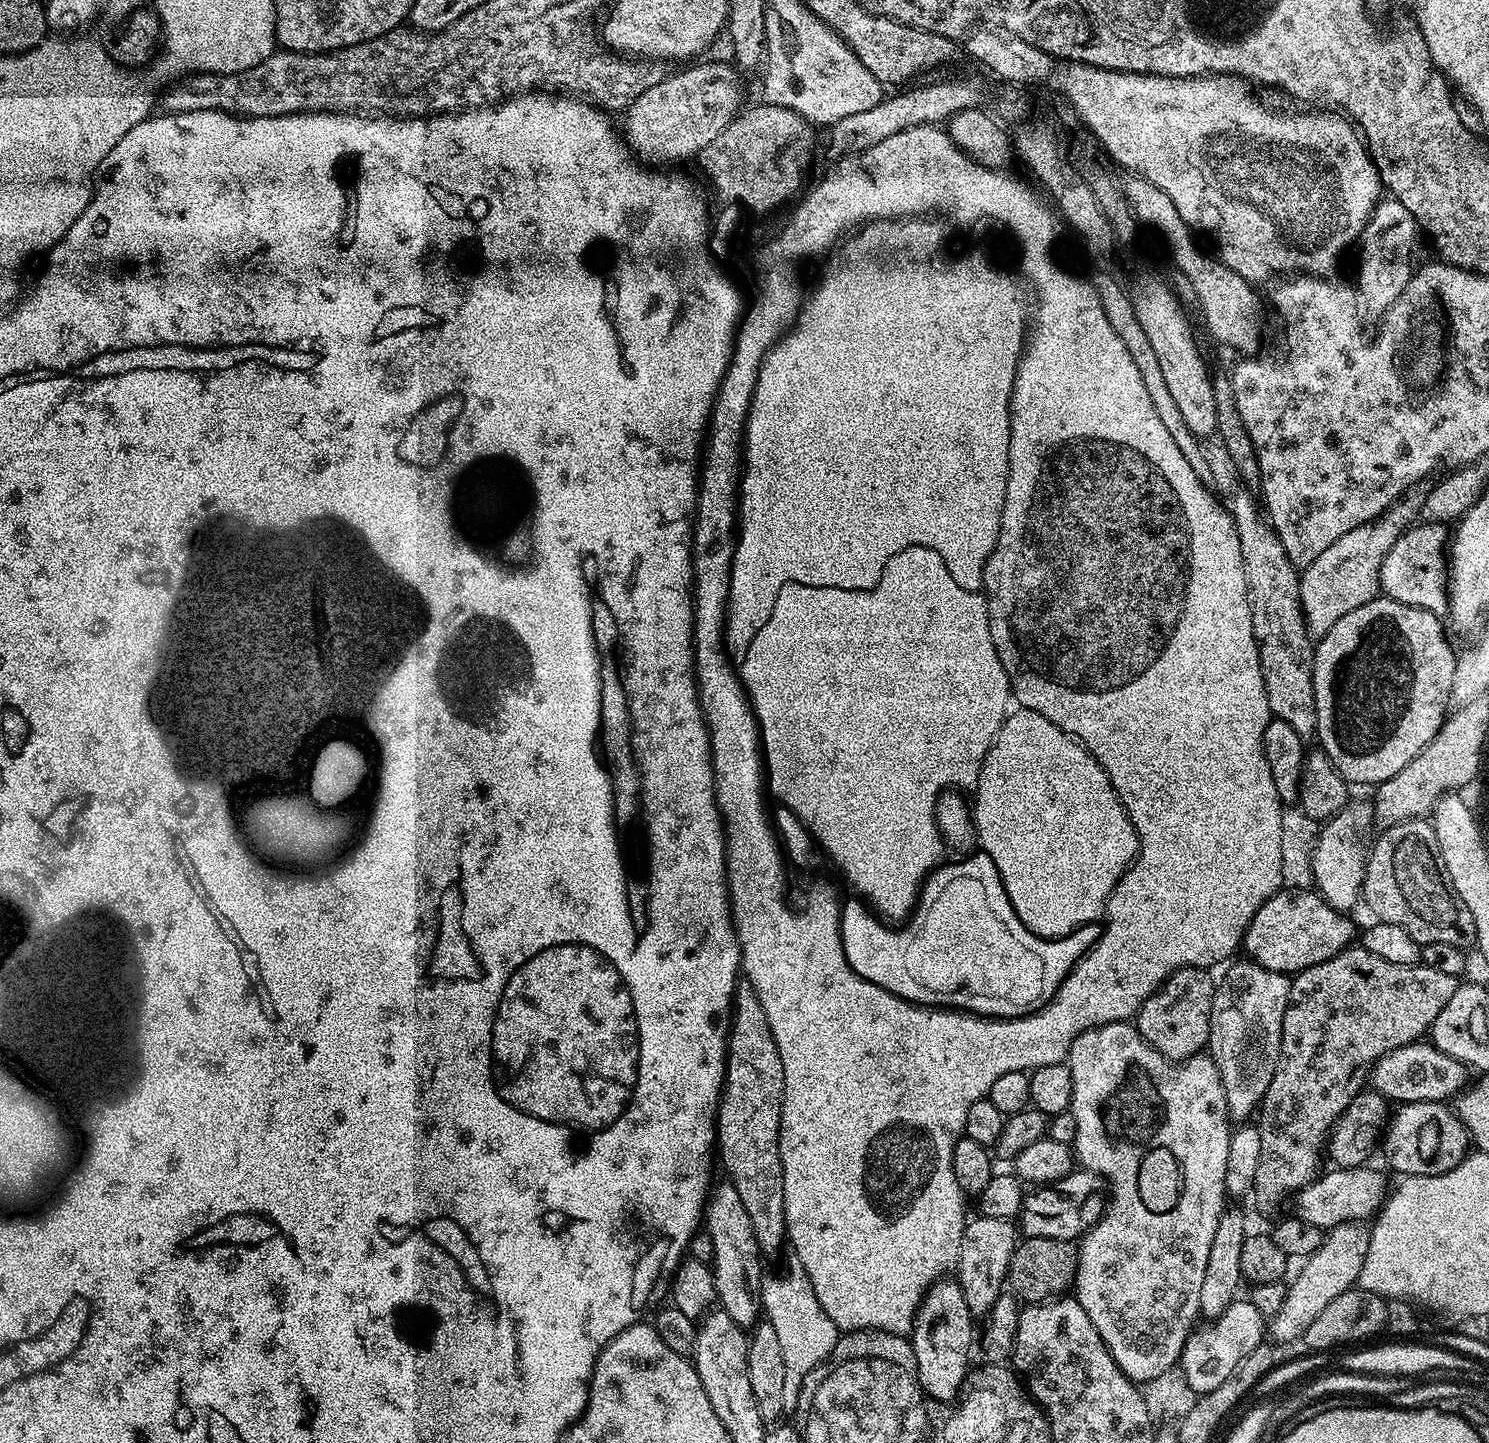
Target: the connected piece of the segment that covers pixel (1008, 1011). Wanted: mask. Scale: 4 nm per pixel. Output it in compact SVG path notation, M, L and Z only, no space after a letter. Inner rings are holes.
M984 852L957 864L941 863L924 879L912 915L899 926L889 926L863 899L844 900L840 909L840 933L846 962L863 980L901 996L912 1004L941 1010L959 1010L981 1018L1017 1020L1045 1008L1056 996L1072 968L1096 945L1102 931L1099 923L1076 928L1068 936L1035 936L1014 914L1002 886L998 866Z

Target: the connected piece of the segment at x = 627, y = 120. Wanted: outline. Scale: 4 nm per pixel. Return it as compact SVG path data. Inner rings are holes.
M712 60L709 64L696 62L691 66L684 66L681 72L665 75L658 86L650 86L646 94L631 101L623 113L624 128L622 135L629 148L641 161L652 166L668 166L671 160L688 160L699 157L700 152L726 130L728 123L741 111L740 80L736 77L737 69L731 63L723 64L720 60Z

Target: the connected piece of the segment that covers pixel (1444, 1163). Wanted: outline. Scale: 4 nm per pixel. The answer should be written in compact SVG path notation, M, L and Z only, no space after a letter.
M1439 1100L1399 1105L1383 1129L1382 1148L1383 1144L1385 1162L1400 1172L1401 1177L1442 1174L1458 1166L1470 1151L1470 1137L1464 1123L1447 1103Z

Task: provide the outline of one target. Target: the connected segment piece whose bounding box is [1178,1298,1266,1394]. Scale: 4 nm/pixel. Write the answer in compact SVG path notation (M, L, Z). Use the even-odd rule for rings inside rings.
M1237 1298L1232 1301L1220 1316L1211 1322L1204 1322L1188 1335L1186 1346L1180 1355L1178 1368L1183 1372L1186 1382L1198 1394L1209 1392L1222 1386L1230 1374L1250 1351L1266 1340L1266 1318L1254 1310L1251 1299Z

